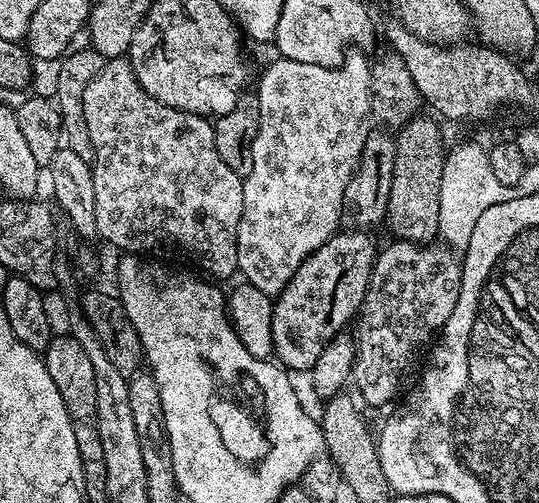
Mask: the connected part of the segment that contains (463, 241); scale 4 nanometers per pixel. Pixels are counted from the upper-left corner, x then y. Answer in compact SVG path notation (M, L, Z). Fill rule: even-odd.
M459 145L448 152L443 159L441 171L441 223L439 237L442 244L455 251L466 251L469 238L473 236L473 226L481 219L484 211L489 211L497 203L505 203L513 196L512 186L500 183L489 167L487 149L479 145Z

